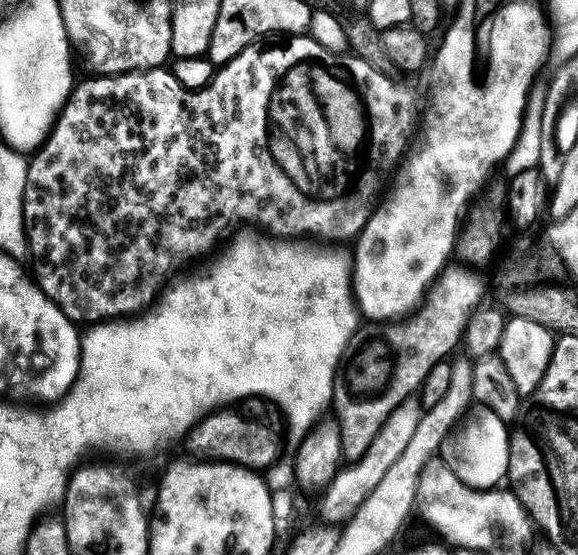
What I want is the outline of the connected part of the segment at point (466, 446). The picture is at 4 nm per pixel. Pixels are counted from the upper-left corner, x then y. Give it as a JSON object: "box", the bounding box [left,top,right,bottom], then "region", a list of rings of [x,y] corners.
{"box":[442,404,510,490],"region":[[[480,404],[471,406],[458,432],[447,440],[442,459],[457,479],[474,490],[492,489],[509,476],[510,431],[496,412]]]}

